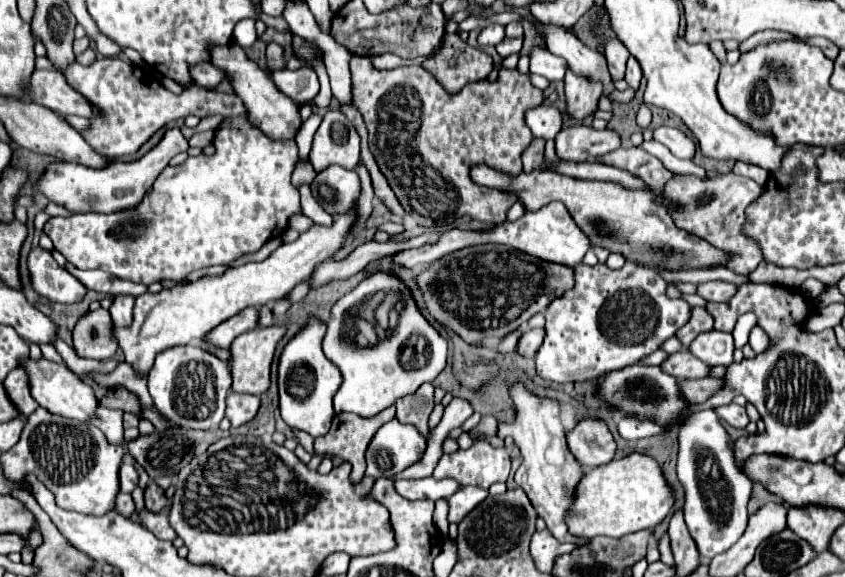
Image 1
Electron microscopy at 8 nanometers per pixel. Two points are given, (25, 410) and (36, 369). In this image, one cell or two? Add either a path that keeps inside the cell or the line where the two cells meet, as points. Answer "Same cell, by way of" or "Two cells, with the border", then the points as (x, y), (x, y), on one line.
Two cells, with the border (18, 367), (26, 371), (28, 384), (30, 385), (30, 394), (39, 404), (39, 407)

